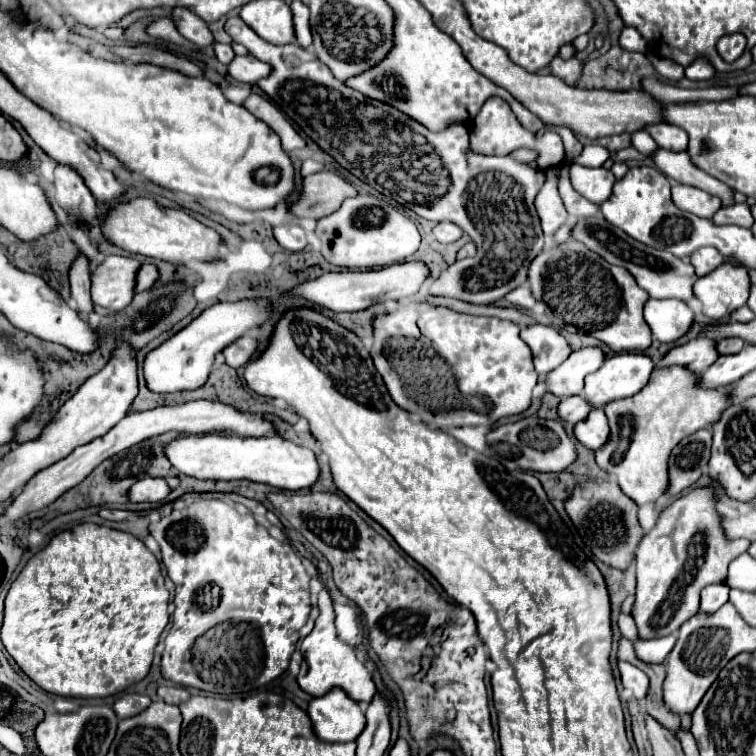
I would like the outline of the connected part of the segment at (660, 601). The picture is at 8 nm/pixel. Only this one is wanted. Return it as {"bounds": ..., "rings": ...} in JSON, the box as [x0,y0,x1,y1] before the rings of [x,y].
{"bounds":[632,486,748,638],"rings":[[[714,486],[694,488],[662,510],[656,526],[642,536],[636,552],[638,584],[632,610],[640,638],[660,638],[676,632],[698,612],[700,590],[708,584],[726,582],[728,564],[748,550],[748,540],[732,540],[724,534],[716,502]]]}

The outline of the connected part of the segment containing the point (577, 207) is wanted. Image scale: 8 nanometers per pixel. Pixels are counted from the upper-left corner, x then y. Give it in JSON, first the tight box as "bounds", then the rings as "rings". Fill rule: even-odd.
{"bounds":[558,166,598,218],"rings":[[[564,166],[558,174],[558,192],[562,196],[562,202],[568,210],[570,216],[576,216],[576,218],[584,218],[584,216],[592,216],[598,212],[598,206],[588,202],[584,196],[580,196],[574,186],[570,184],[570,174],[568,174],[568,166]]]}

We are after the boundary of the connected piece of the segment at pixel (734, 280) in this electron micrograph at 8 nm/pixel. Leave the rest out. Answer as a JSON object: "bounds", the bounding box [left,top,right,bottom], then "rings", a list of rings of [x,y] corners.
{"bounds":[694,262,750,320],"rings":[[[724,262],[714,272],[696,280],[694,294],[702,304],[702,312],[712,320],[720,320],[746,304],[750,286],[750,272],[744,266]]]}

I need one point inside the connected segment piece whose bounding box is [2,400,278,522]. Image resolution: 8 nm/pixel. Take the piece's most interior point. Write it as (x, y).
(201, 416)

